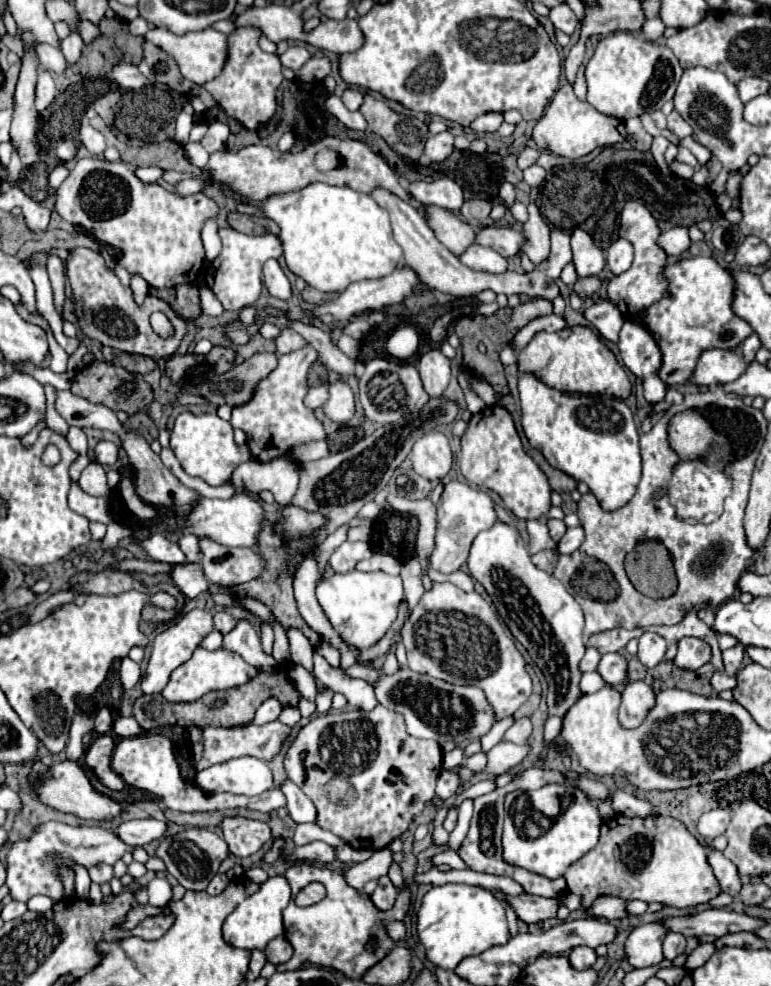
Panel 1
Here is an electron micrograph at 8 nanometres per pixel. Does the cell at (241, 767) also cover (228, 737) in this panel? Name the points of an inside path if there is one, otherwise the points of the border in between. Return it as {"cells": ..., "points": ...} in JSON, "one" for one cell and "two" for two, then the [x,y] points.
{"cells":"two","points":[[198,771],[243,756],[254,756],[255,758],[268,761]]}

